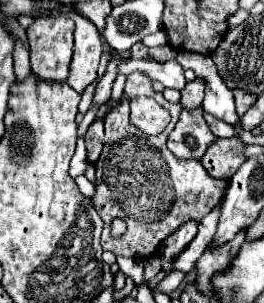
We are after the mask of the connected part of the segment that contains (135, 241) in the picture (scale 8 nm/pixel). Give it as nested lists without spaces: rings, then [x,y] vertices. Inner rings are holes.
[[[131,72],[125,82],[123,100],[105,114],[105,146],[103,156],[95,164],[95,194],[89,198],[99,212],[105,226],[113,218],[123,218],[127,222],[127,232],[121,238],[113,238],[109,230],[101,234],[101,248],[115,252],[115,256],[127,258],[147,258],[155,254],[157,246],[187,220],[201,220],[209,214],[225,192],[225,182],[207,176],[207,170],[199,160],[177,158],[167,148],[167,136],[177,124],[181,114],[181,104],[163,100],[163,94],[155,94],[151,88],[151,78],[143,72]],[[135,96],[151,96],[163,108],[171,112],[171,122],[167,130],[159,136],[143,136],[135,132],[129,122],[129,100]],[[121,162],[129,162],[125,168]]]

